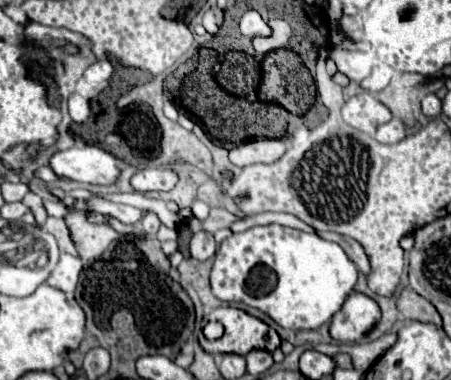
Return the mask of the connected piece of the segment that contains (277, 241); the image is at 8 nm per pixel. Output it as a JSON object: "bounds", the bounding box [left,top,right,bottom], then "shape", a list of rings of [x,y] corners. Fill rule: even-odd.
{"bounds":[210,225,358,329],"shape":[[[264,225],[250,227],[242,233],[234,233],[224,239],[216,251],[214,267],[210,273],[212,293],[222,301],[238,301],[266,311],[278,325],[284,329],[318,329],[324,323],[330,323],[334,313],[338,313],[346,297],[354,291],[358,281],[358,269],[354,261],[340,249],[340,245],[322,239],[320,235],[304,233],[298,229],[282,225]]]}

